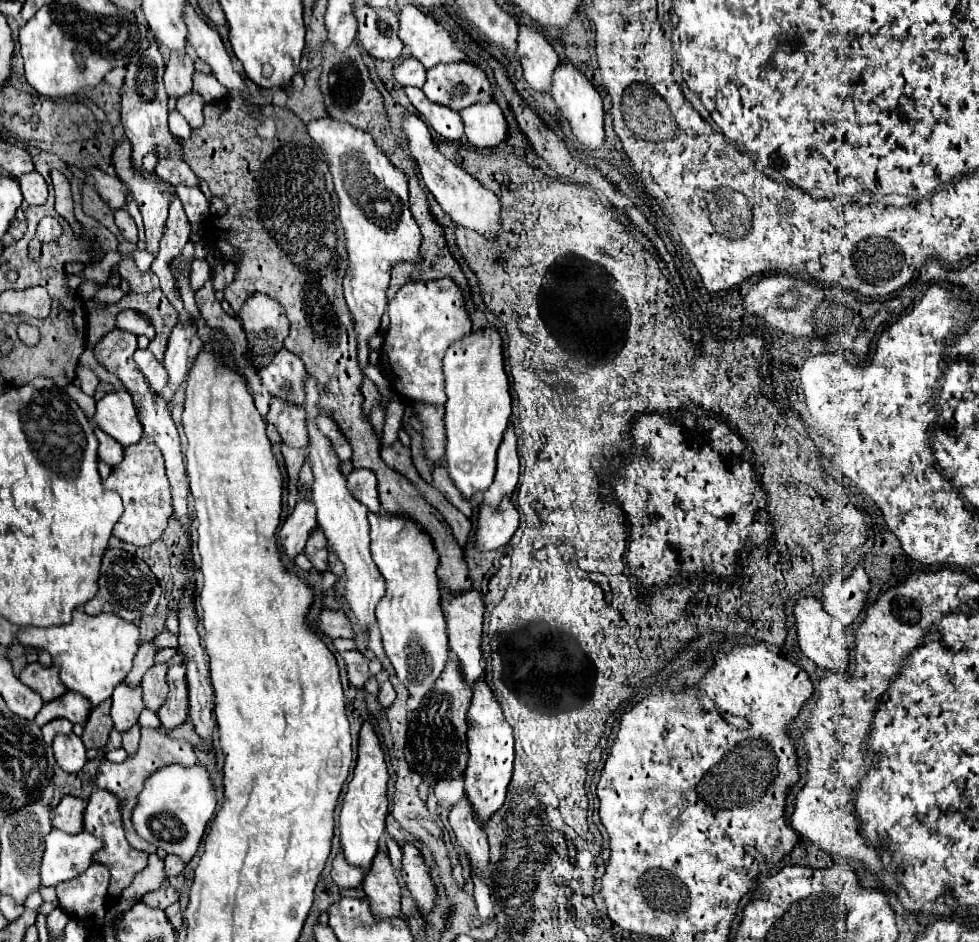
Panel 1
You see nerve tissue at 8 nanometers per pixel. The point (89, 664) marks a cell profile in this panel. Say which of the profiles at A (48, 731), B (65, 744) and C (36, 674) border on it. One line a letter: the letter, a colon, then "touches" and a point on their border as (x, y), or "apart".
A: apart
B: apart
C: touches (59, 677)

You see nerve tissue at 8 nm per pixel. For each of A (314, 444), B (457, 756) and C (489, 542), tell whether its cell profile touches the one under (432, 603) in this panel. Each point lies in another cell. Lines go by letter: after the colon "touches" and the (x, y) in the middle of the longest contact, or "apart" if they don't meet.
A: touches (376, 566)
B: touches (436, 679)
C: apart

